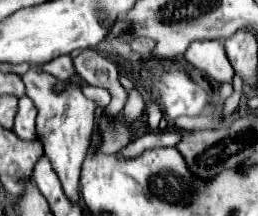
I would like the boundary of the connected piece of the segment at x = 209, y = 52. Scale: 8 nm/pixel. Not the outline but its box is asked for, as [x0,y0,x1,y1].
[183,39,233,83]

